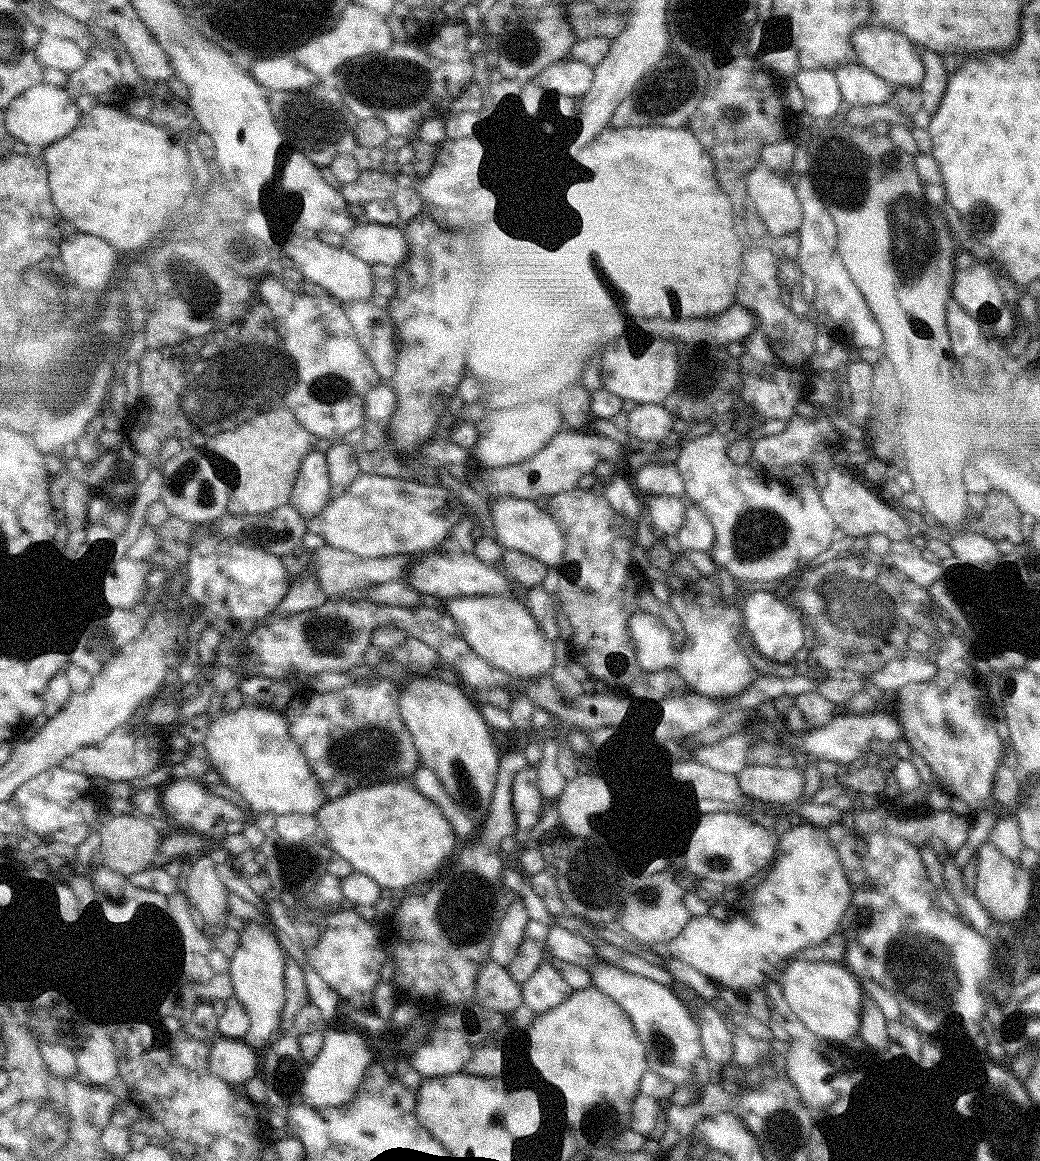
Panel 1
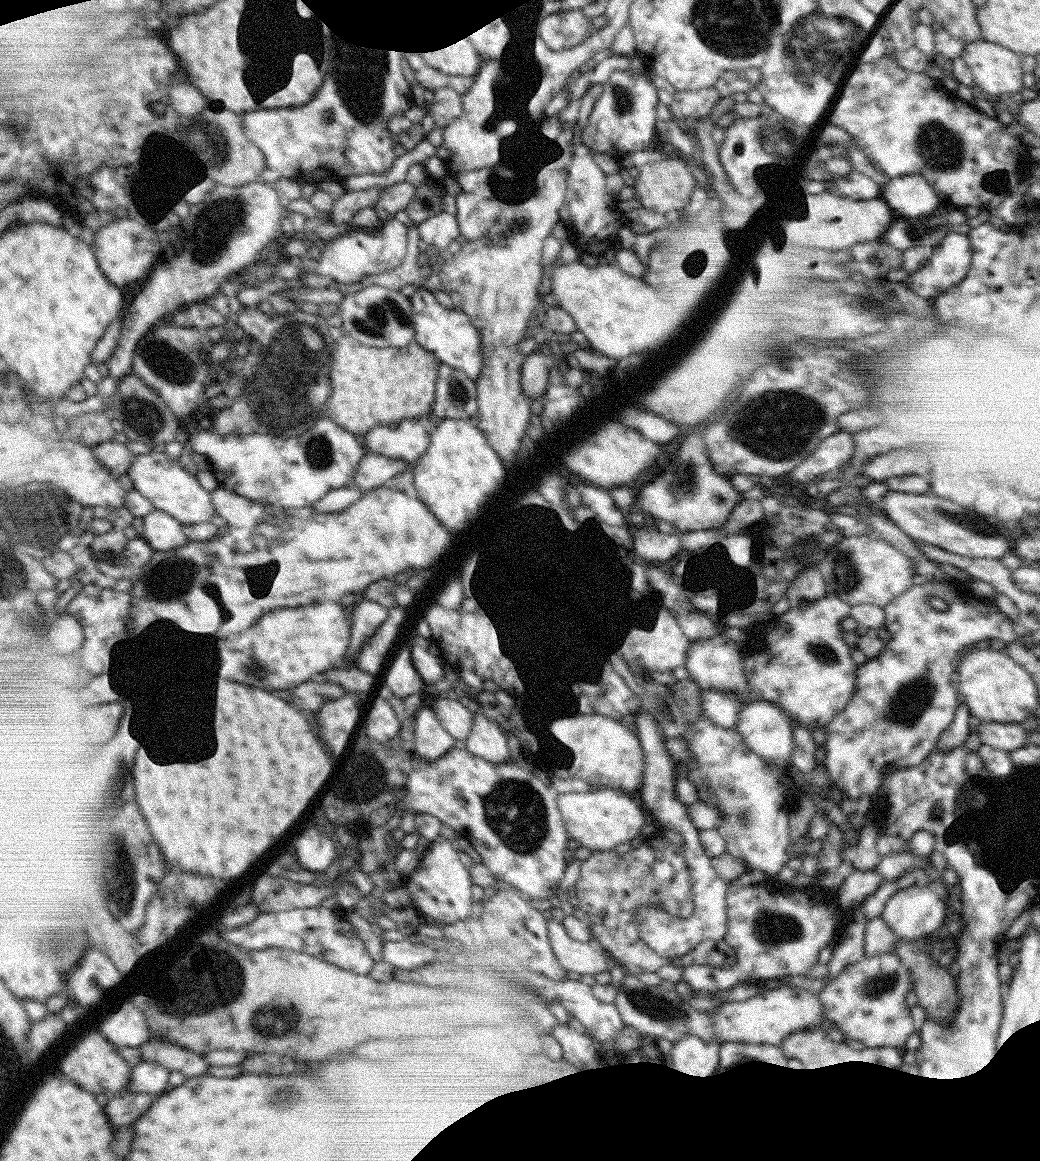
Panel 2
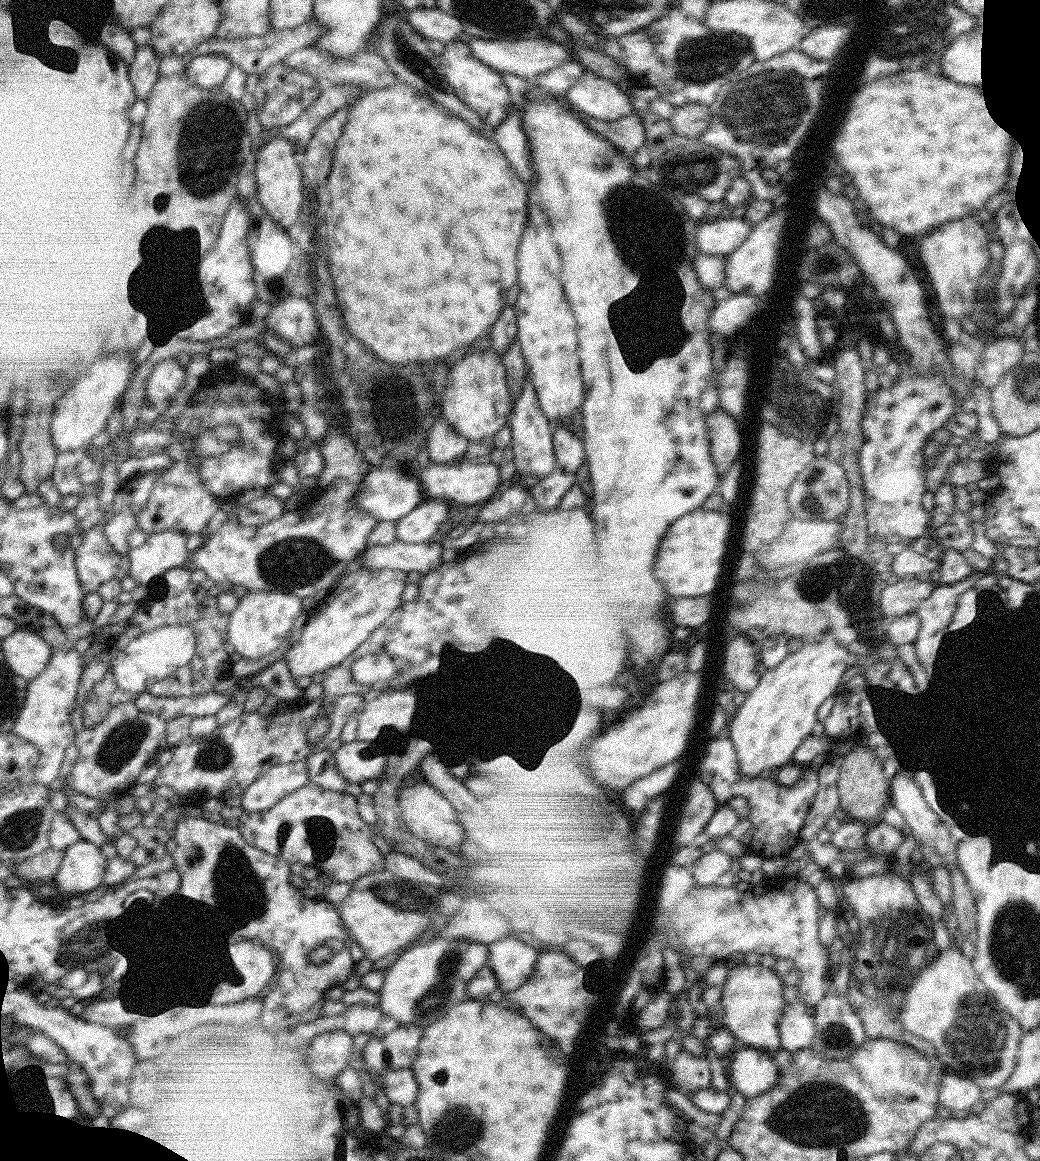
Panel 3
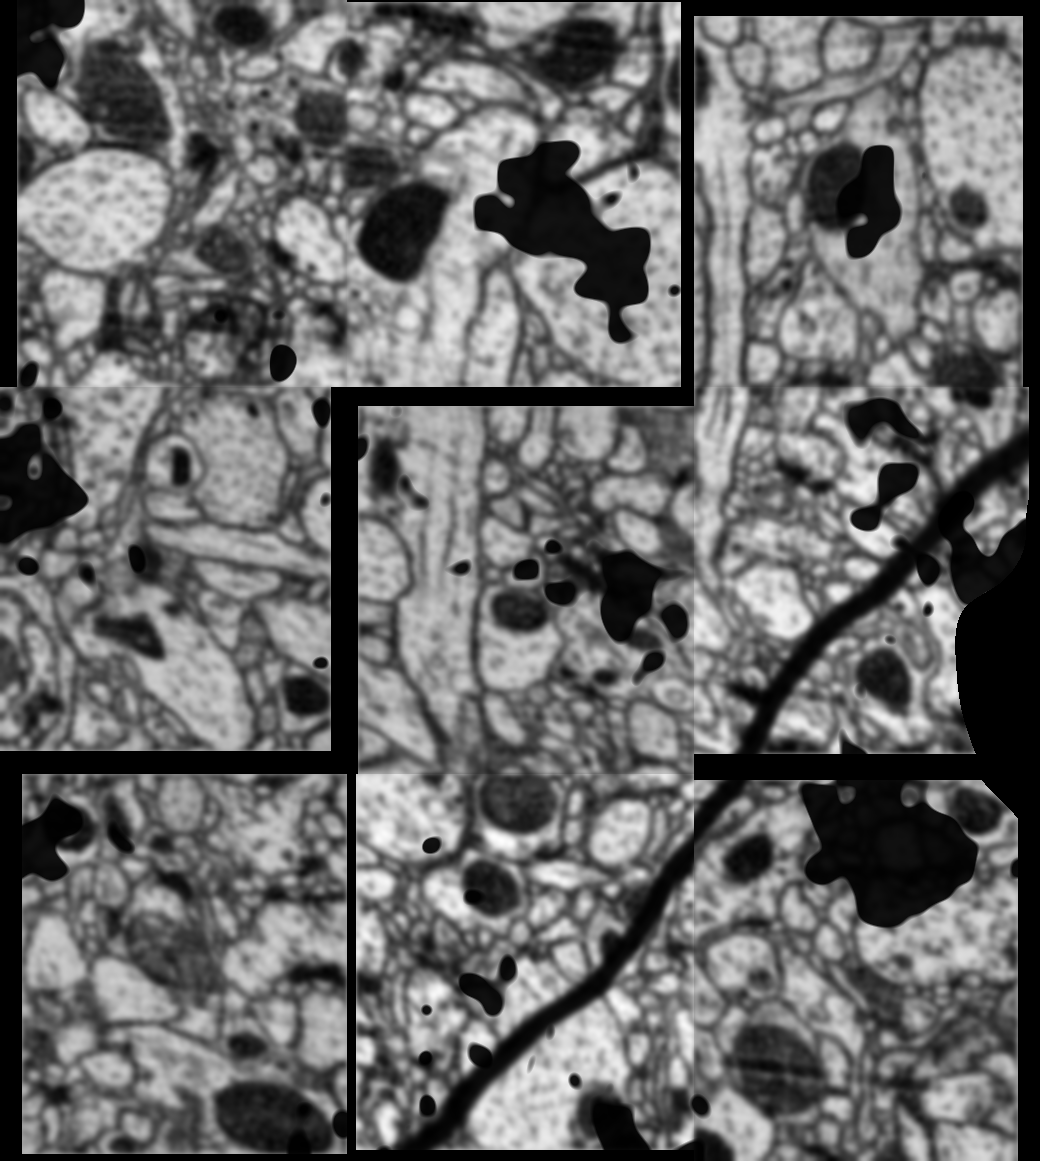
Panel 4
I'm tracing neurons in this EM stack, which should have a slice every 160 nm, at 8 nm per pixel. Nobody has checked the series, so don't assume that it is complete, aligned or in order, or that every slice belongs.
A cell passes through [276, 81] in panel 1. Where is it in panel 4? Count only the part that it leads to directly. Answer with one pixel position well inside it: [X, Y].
[259, 67]

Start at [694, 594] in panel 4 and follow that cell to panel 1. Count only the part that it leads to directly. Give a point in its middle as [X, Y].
[708, 660]

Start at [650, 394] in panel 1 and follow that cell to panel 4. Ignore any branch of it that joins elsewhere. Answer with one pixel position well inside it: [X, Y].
[594, 423]

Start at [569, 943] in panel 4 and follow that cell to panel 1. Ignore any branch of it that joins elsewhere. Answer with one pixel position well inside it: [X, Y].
[545, 992]

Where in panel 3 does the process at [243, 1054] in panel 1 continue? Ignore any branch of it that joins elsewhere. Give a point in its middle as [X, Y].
[751, 1071]

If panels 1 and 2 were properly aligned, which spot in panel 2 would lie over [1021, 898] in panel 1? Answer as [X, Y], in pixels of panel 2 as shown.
[941, 940]

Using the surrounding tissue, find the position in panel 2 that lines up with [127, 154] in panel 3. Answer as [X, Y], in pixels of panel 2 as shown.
[219, 1070]

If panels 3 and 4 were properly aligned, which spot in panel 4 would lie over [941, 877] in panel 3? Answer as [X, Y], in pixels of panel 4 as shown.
[105, 895]

